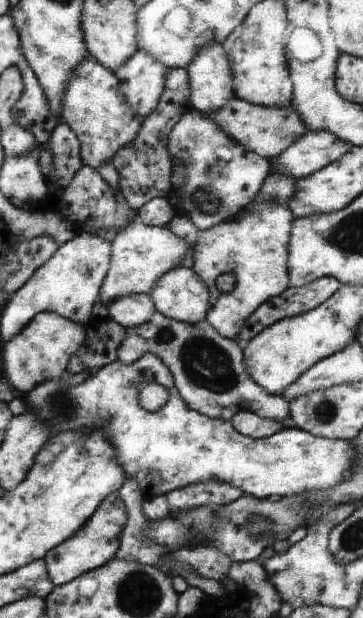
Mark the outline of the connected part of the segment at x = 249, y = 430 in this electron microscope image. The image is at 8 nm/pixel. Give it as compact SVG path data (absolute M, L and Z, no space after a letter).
M250 411L236 413L231 423L238 433L242 433L242 435L252 439L271 437L277 432L284 430L289 424L288 422L280 421L276 423L272 419L258 417L256 413Z

